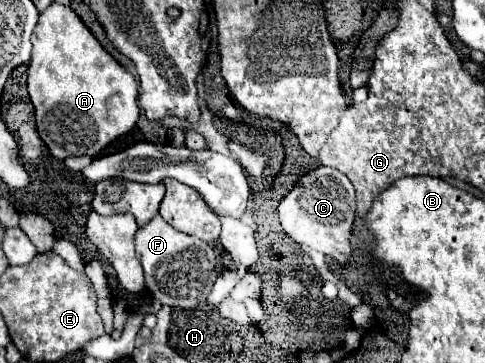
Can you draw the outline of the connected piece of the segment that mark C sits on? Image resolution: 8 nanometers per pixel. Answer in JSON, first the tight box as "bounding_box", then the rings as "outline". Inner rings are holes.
{"bounding_box":[279,166,355,264],"outline":[[[319,166],[301,176],[293,190],[279,202],[279,218],[285,234],[295,242],[327,254],[339,264],[351,262],[349,232],[355,220],[355,188],[343,172]]]}

